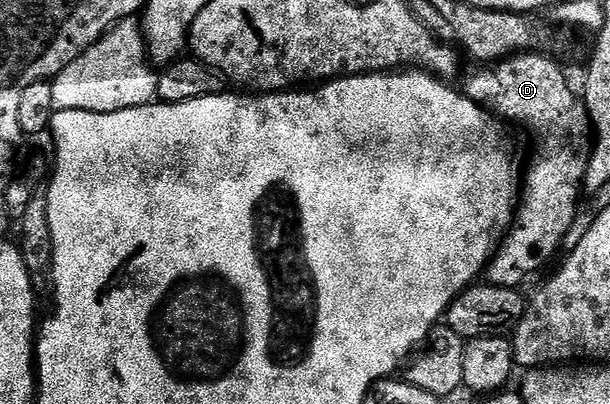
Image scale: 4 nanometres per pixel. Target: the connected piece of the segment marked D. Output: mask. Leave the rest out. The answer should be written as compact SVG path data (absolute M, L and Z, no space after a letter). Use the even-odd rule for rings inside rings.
M543 51L522 52L479 70L481 72L465 78L464 95L501 121L517 124L536 136L536 157L528 173L523 173L522 191L518 197L520 224L513 223L507 229L508 237L506 232L486 269L487 283L495 288L519 289L520 284L526 283L555 258L556 251L561 251L567 231L576 220L576 199L582 196L594 133L577 89L576 92L572 89L559 62L551 60Z

